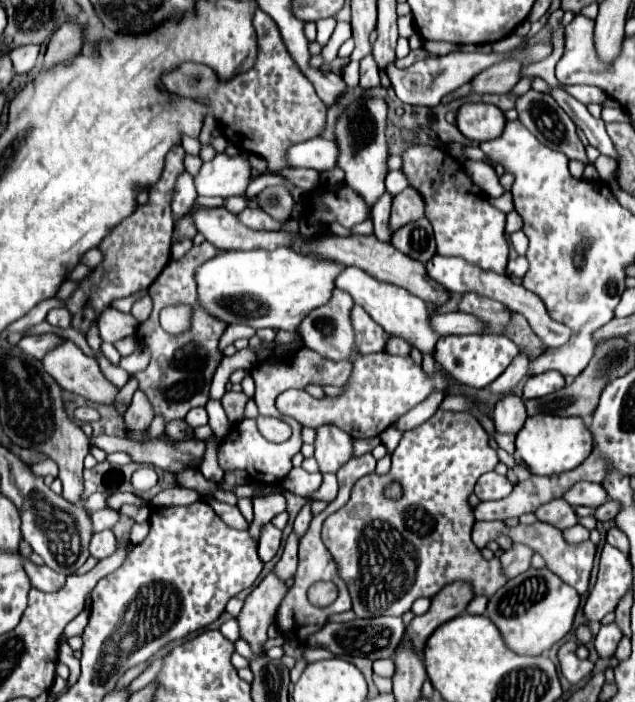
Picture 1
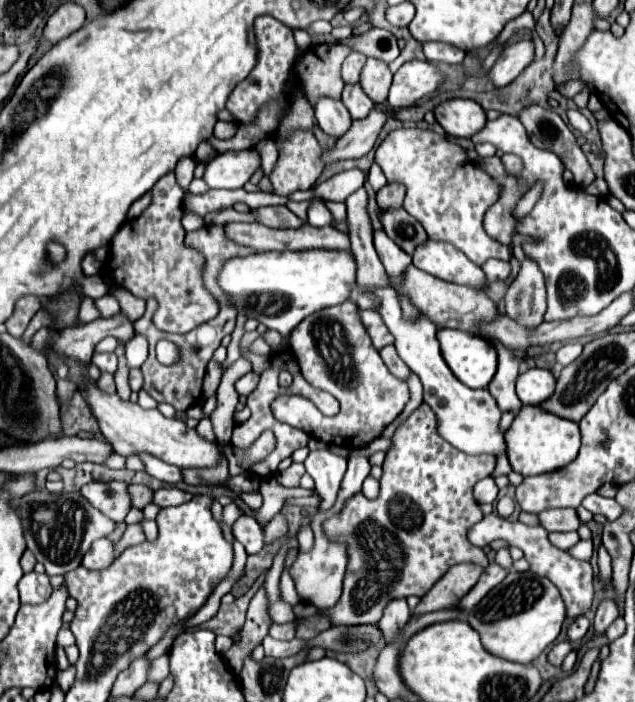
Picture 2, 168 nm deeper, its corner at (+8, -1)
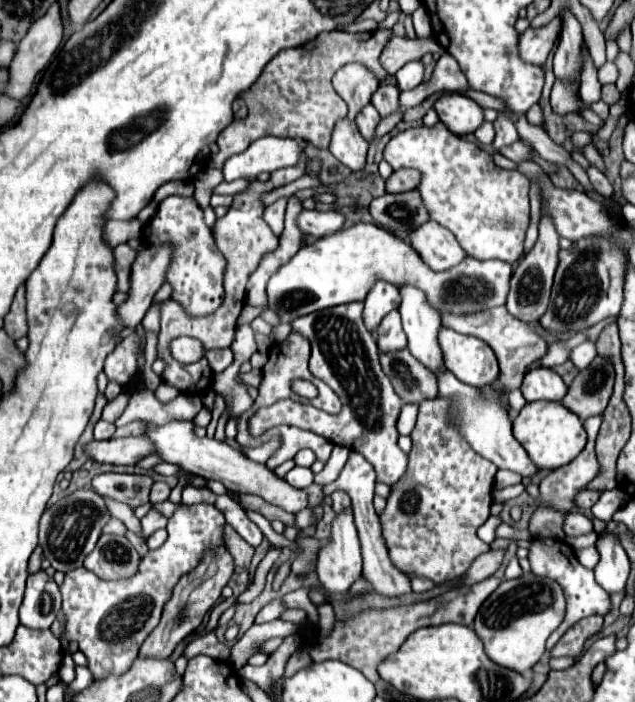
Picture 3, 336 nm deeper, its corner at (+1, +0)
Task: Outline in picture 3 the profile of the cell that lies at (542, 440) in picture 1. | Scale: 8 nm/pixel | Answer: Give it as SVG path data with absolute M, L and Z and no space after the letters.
M551 401L527 403L513 421L513 437L525 447L529 459L535 463L537 469L559 469L571 463L587 443L581 419L565 409L561 403Z

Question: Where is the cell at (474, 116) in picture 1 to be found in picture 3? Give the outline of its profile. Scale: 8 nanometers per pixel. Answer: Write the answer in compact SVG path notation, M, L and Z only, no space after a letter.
M445 93L441 99L437 99L435 111L441 123L445 123L447 129L459 137L473 133L485 121L483 107L459 93Z

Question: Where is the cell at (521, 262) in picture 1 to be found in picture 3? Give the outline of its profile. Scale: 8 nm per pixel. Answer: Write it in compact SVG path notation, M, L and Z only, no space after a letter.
M357 223L349 229L303 245L287 263L283 263L283 267L279 267L267 283L267 307L279 315L281 323L293 323L297 317L307 313L351 301L363 301L373 283L385 279L397 287L419 287L425 291L429 305L441 313L473 313L505 303L511 271L511 265L505 261L479 261L467 257L457 267L435 273L421 261L411 245L393 233L373 223Z

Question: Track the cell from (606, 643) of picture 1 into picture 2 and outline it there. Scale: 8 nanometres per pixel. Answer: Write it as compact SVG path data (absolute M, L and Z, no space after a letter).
M604 598L596 610L596 618L594 618L594 632L600 636L606 632L606 628L618 618L618 604L612 598Z

